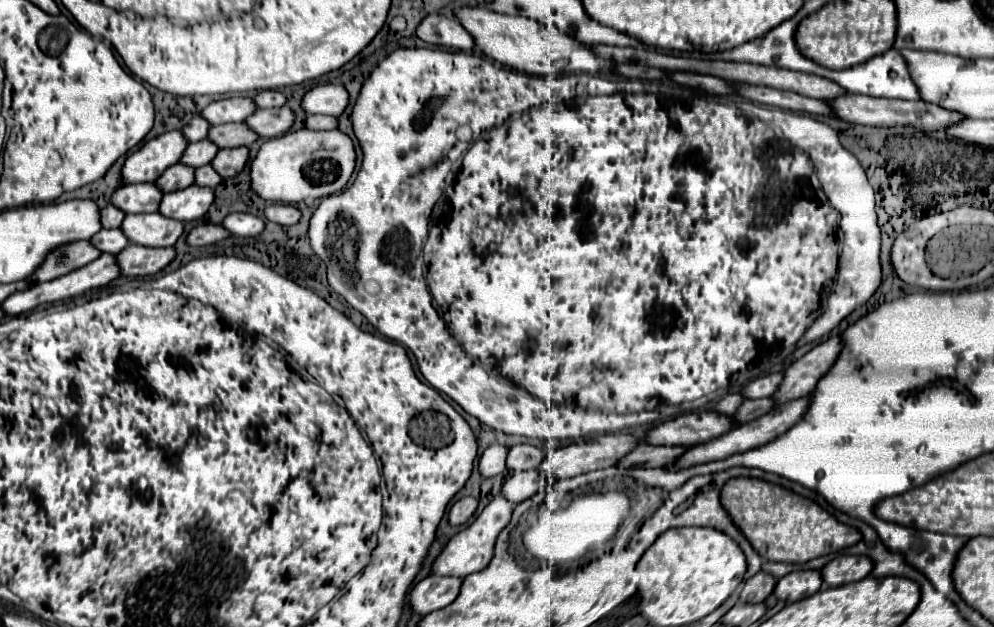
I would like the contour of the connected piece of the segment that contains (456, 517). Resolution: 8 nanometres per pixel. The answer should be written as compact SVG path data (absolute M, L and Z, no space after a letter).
M468 496L468 498L458 500L458 502L450 508L450 524L452 524L452 526L464 524L466 520L472 518L472 514L476 512L476 508L478 508L478 500L476 500L474 496Z

